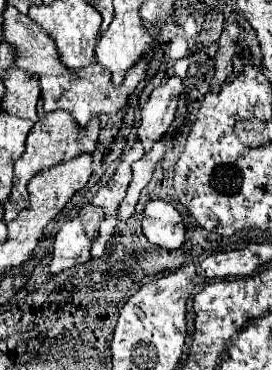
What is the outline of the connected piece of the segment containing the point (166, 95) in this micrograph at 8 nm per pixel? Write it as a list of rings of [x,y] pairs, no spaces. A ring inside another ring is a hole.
[[[169,79],[165,85],[157,87],[149,96],[149,101],[141,109],[141,125],[137,127],[137,137],[145,151],[151,151],[153,143],[159,141],[175,119],[175,109],[179,95],[183,93],[181,79]]]

